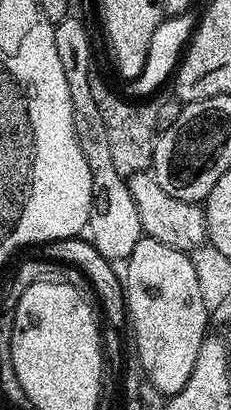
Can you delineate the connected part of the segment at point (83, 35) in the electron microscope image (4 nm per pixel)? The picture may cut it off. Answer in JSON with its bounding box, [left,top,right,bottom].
[54,16,138,260]

